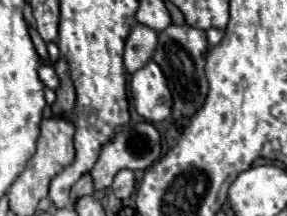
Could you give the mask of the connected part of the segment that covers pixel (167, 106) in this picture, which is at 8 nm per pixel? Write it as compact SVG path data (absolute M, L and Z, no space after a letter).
M153 59L133 73L131 93L135 109L145 121L161 123L173 115L173 97L167 79Z

